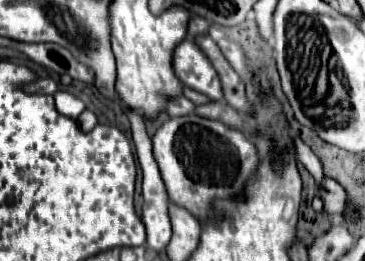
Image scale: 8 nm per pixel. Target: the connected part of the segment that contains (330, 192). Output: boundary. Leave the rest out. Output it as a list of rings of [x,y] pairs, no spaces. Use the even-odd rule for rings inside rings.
[[[325,179],[325,189],[321,199],[325,201],[325,209],[333,215],[345,215],[349,207],[349,197],[347,191],[333,179]]]

